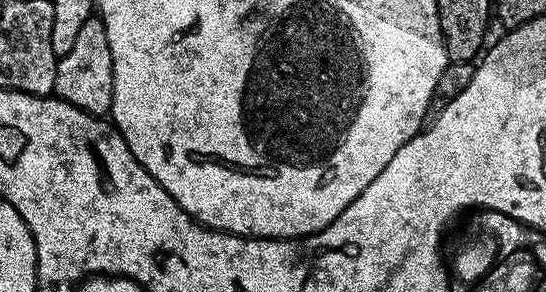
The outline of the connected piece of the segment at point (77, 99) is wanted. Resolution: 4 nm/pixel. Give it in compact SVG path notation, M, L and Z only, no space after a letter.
M93 17L89 21L85 21L85 25L81 25L81 30L77 32L73 49L69 49L69 53L59 56L54 94L69 105L90 115L103 117L110 112L113 105L113 53L109 53L109 37L105 33L102 19Z

